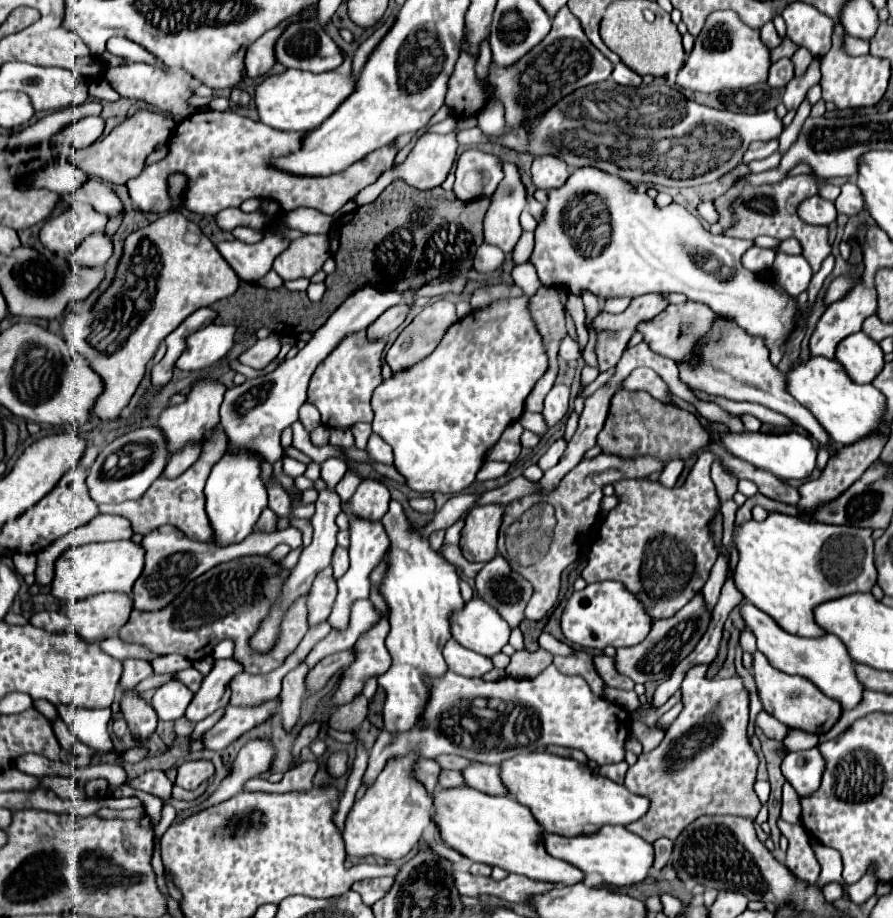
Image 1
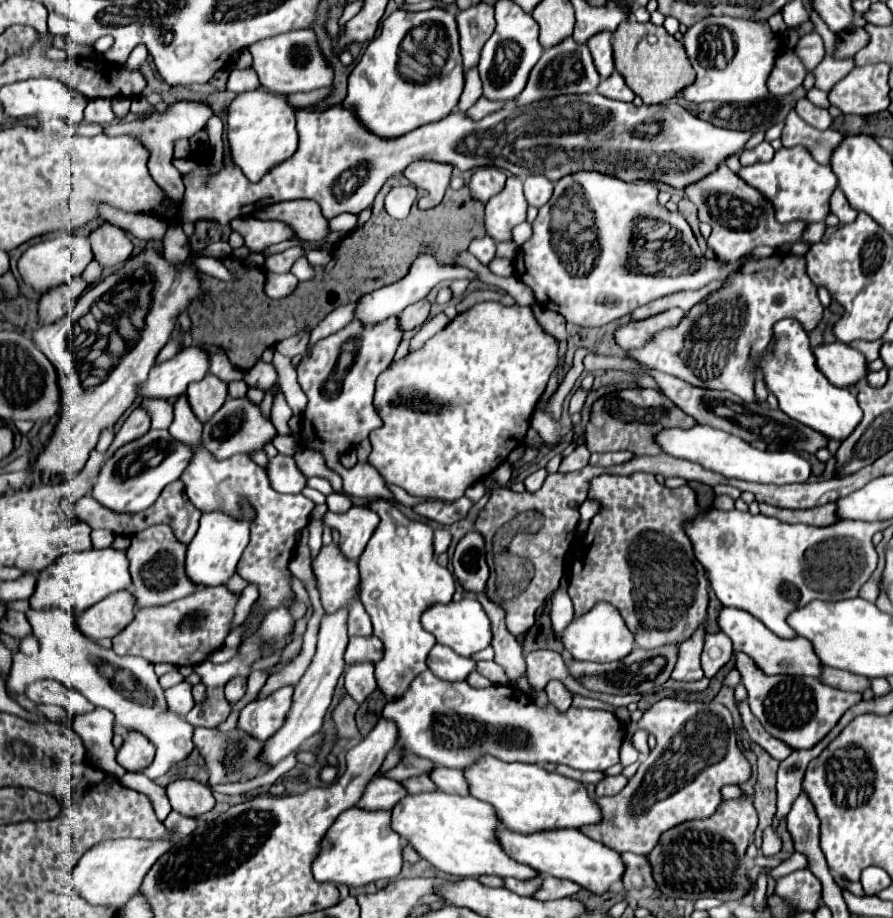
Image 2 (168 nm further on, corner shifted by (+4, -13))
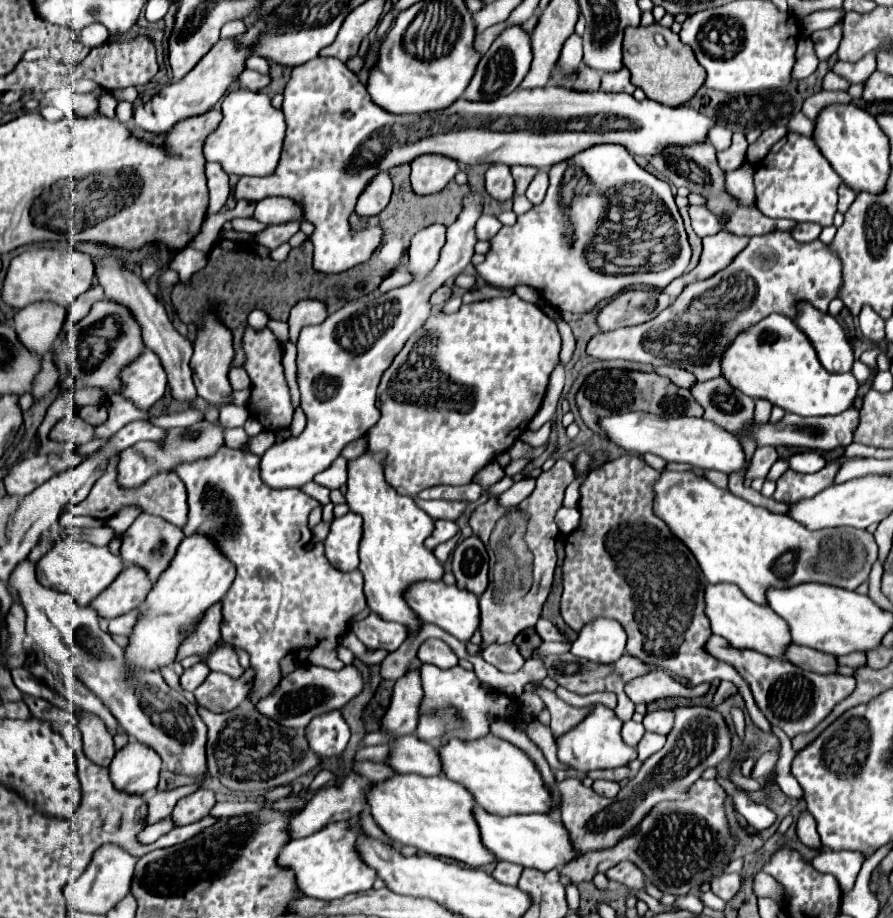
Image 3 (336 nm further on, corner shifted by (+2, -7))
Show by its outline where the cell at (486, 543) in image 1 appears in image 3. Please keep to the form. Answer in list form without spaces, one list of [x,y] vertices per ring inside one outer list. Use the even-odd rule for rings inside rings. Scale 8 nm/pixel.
[[[476,534],[456,546],[452,556],[452,572],[458,588],[464,588],[476,596],[484,594],[484,588],[488,586],[488,554]]]

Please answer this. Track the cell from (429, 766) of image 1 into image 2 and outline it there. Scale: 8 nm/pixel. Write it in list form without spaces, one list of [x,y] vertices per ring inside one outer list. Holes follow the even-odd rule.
[[[374,778],[366,784],[364,794],[358,800],[358,808],[362,810],[390,810],[396,802],[406,796],[406,790],[390,778]]]

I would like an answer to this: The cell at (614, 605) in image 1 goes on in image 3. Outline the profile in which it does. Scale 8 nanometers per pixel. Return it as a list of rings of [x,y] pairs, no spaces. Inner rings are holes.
[[[594,618],[590,620],[580,632],[578,638],[572,642],[572,654],[606,664],[616,662],[626,648],[626,632],[620,622],[612,618]]]

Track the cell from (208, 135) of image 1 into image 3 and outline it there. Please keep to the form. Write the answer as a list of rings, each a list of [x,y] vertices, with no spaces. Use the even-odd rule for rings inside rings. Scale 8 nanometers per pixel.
[[[316,58],[302,66],[296,66],[292,78],[284,90],[282,112],[286,116],[286,136],[284,138],[284,156],[274,172],[268,178],[242,176],[234,190],[234,200],[258,202],[268,196],[288,196],[306,206],[306,220],[316,226],[310,236],[314,247],[314,268],[320,272],[344,272],[356,264],[366,262],[374,248],[382,240],[380,226],[354,231],[348,218],[354,214],[358,196],[370,184],[370,180],[394,166],[408,164],[420,154],[442,154],[462,164],[508,164],[508,166],[534,166],[534,168],[552,168],[564,160],[570,160],[578,152],[598,146],[598,144],[620,144],[632,156],[652,158],[664,154],[668,148],[686,148],[694,144],[708,142],[708,132],[714,128],[714,120],[700,114],[688,104],[682,106],[664,106],[660,102],[644,98],[642,102],[628,94],[608,94],[608,92],[578,92],[564,86],[544,86],[532,90],[516,90],[500,100],[492,102],[470,102],[466,98],[456,100],[452,106],[440,112],[426,112],[418,116],[392,116],[382,108],[376,108],[366,92],[366,86],[358,82],[356,74],[346,68],[344,62],[336,58]],[[492,120],[506,120],[504,128],[492,130]],[[628,120],[634,124],[628,130],[612,130],[612,122]]]

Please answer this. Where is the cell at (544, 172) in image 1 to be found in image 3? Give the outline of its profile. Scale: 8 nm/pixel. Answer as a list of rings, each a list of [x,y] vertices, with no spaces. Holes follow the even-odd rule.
[[[538,170],[538,174],[534,176],[534,180],[530,182],[530,186],[526,190],[526,198],[532,204],[540,204],[544,200],[546,188],[548,188],[548,170]]]

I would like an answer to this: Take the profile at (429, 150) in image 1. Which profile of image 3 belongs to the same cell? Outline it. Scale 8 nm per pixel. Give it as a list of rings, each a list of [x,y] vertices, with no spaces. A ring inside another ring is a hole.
[[[424,154],[410,162],[412,166],[412,190],[420,196],[440,192],[458,172],[458,164],[452,158]]]

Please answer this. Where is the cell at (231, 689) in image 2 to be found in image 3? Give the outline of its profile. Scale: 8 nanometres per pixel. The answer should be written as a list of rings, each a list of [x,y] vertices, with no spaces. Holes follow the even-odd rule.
[[[222,646],[212,650],[212,654],[208,656],[208,666],[214,672],[222,672],[228,674],[230,678],[240,678],[244,674],[244,668],[238,662],[238,656],[232,652],[230,646]]]

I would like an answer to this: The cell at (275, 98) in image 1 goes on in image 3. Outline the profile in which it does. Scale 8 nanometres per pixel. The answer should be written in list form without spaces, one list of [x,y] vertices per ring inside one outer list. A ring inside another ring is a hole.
[[[238,78],[234,82],[234,90],[230,90],[224,100],[222,100],[222,122],[216,128],[216,132],[212,132],[212,136],[208,136],[206,144],[204,144],[204,158],[208,162],[220,162],[224,172],[228,174],[238,174],[238,176],[270,176],[280,160],[282,148],[284,148],[284,136],[286,136],[286,120],[282,110],[274,108],[270,104],[270,96],[266,92],[252,92],[244,86],[238,84]]]

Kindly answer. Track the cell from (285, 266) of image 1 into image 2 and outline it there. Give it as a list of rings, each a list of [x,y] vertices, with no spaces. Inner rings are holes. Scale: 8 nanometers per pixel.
[[[298,246],[286,248],[284,252],[278,252],[278,254],[270,254],[270,256],[266,256],[266,260],[264,260],[264,268],[266,268],[268,272],[276,272],[276,274],[290,272],[294,260],[296,260],[298,256],[302,256],[302,254],[304,254],[304,250],[298,248]]]

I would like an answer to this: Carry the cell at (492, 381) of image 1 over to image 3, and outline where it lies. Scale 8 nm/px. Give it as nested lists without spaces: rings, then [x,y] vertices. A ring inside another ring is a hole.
[[[512,294],[510,298],[490,298],[490,300],[482,300],[482,302],[472,302],[472,304],[462,304],[458,312],[454,314],[440,314],[440,312],[432,312],[430,318],[426,320],[424,328],[420,328],[416,334],[410,336],[410,340],[404,344],[404,348],[398,352],[398,356],[394,358],[392,366],[382,374],[382,382],[378,386],[378,408],[382,412],[380,420],[368,430],[368,452],[378,454],[378,452],[386,452],[386,460],[384,460],[384,476],[386,482],[398,492],[398,494],[406,494],[406,496],[418,496],[418,492],[422,492],[424,488],[432,488],[432,486],[462,486],[472,482],[474,474],[480,472],[488,462],[492,462],[496,456],[504,454],[510,450],[510,446],[516,442],[516,438],[520,438],[524,434],[524,430],[528,428],[530,420],[534,418],[534,414],[538,412],[542,398],[546,394],[546,386],[550,380],[552,370],[556,368],[558,360],[558,352],[560,352],[560,332],[554,320],[550,320],[540,306],[530,304],[520,300],[516,294]]]

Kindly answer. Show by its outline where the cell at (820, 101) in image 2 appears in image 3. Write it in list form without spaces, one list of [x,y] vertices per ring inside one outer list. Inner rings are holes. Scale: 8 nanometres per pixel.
[[[828,72],[826,76],[824,76],[824,82],[822,82],[822,90],[846,90],[850,84],[844,80],[844,78],[840,78],[840,76],[836,76],[834,72]]]

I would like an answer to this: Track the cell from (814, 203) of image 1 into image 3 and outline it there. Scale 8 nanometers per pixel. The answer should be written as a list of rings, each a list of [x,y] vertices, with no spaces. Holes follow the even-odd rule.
[[[798,224],[794,230],[792,230],[792,236],[798,240],[798,242],[812,242],[820,236],[822,228],[818,224]]]

